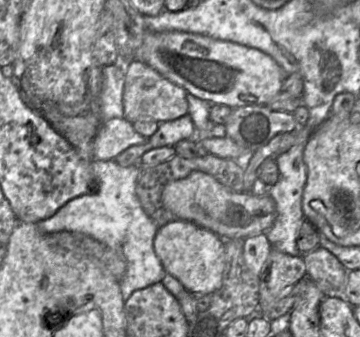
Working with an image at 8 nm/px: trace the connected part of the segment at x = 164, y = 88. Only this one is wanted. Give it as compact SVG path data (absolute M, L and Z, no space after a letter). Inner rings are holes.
M139 60L125 64L123 104L124 118L131 123L137 120L171 121L188 113L187 91Z

